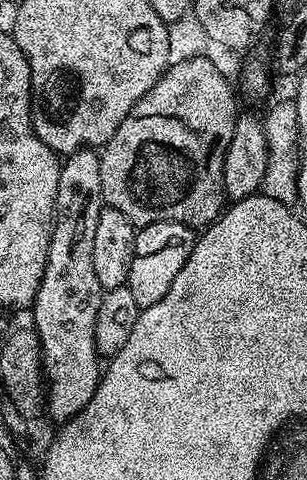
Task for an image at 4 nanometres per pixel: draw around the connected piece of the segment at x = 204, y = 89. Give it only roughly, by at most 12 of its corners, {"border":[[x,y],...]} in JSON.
{"border":[[170,65],[100,147],[104,205],[137,228],[227,205],[234,83]]}

